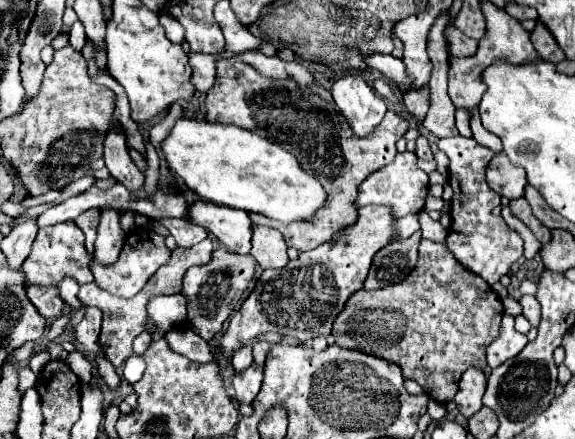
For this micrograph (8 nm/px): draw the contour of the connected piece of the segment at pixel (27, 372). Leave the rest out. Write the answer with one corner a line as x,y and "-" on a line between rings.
26,366
26,368
20,368
20,382
18,382
18,390
20,394
24,394
28,388
32,388
36,384
36,374

